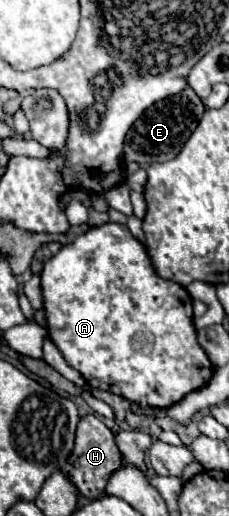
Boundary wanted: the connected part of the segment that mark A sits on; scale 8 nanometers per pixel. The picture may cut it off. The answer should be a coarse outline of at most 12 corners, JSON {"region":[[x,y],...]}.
{"region":[[125,225],[45,263],[51,341],[165,409],[211,379],[193,297]]}

